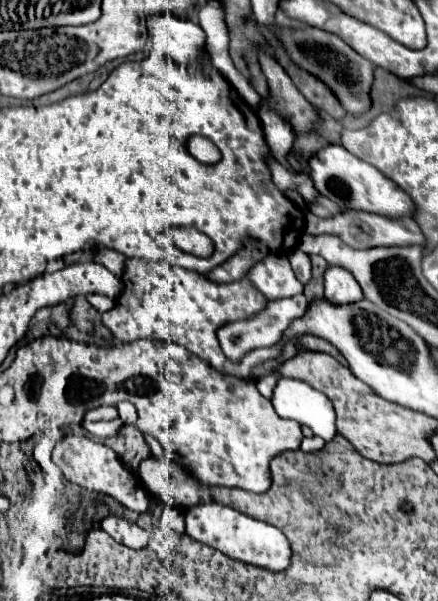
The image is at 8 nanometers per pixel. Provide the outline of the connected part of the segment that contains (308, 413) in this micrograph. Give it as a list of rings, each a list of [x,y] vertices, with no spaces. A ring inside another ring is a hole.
[[[279,379],[271,403],[279,417],[307,425],[325,441],[331,441],[337,433],[331,401],[323,393],[309,389],[309,385],[303,385],[303,381]]]

